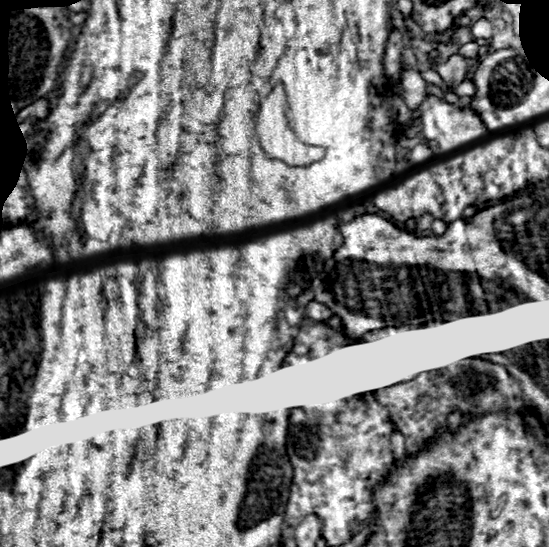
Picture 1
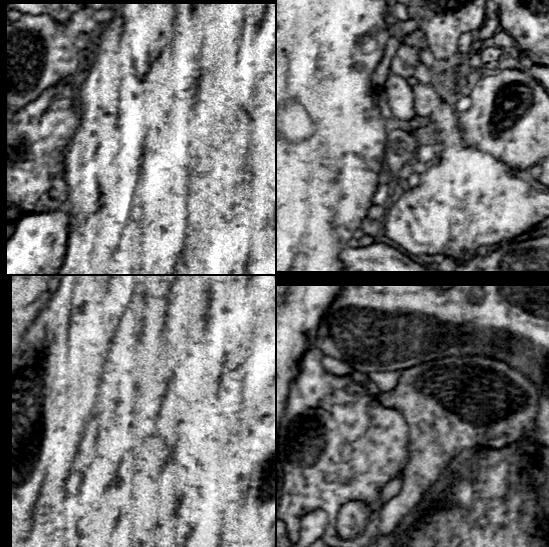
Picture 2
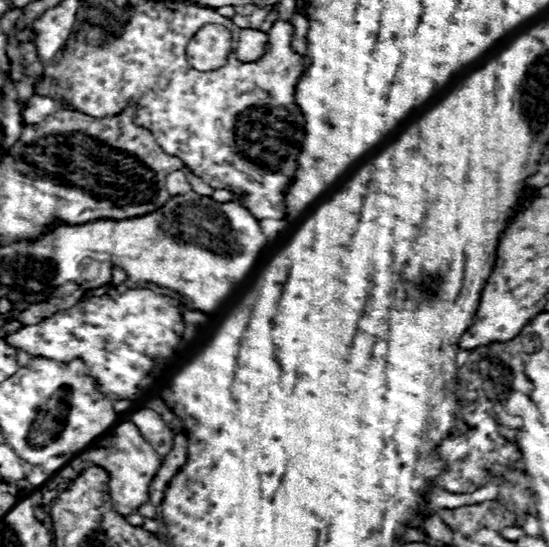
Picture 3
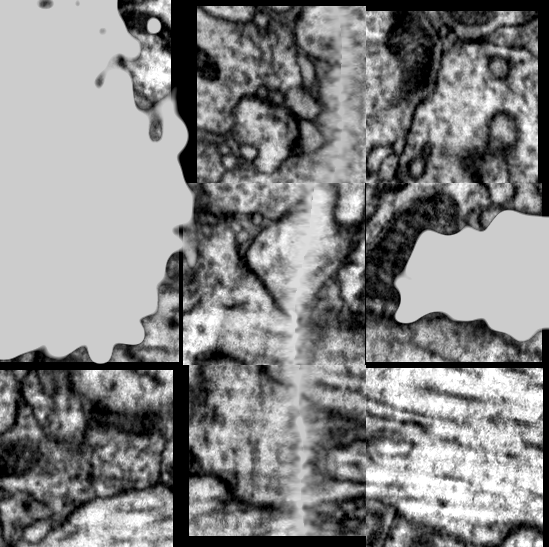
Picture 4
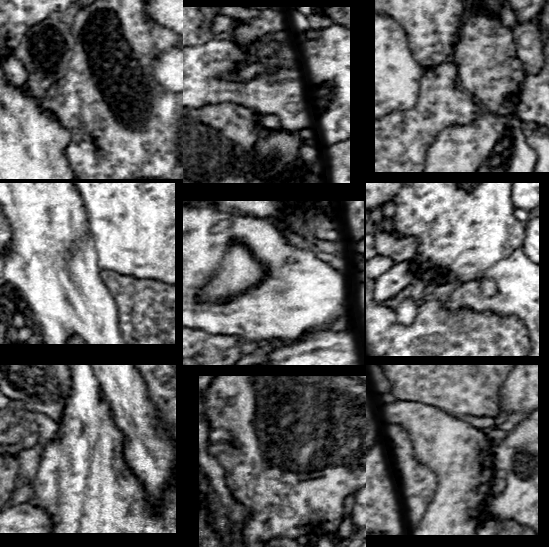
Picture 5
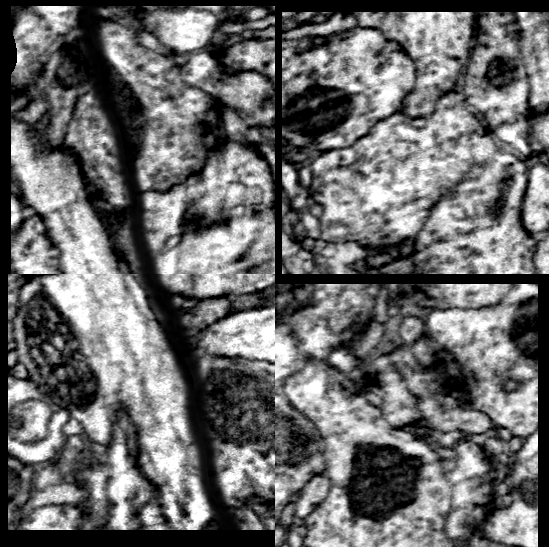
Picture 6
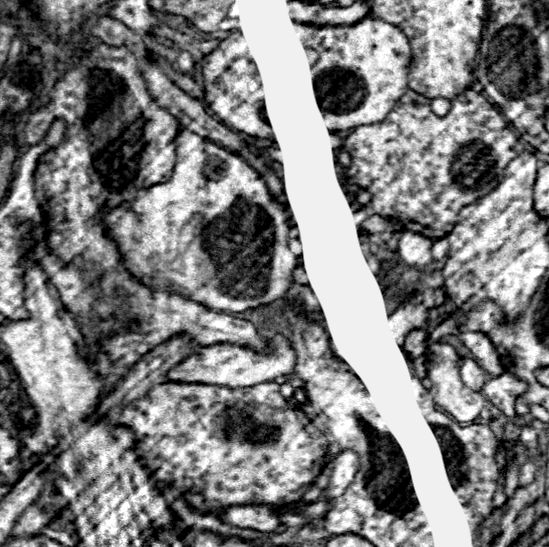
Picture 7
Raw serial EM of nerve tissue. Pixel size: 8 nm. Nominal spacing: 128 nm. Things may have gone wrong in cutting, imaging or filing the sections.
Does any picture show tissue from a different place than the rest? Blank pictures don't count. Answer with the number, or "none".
none

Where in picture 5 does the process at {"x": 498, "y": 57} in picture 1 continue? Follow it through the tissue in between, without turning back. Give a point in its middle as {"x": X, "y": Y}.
{"x": 457, "y": 196}

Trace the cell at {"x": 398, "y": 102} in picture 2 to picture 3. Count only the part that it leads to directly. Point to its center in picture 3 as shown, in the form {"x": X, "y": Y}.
{"x": 151, "y": 426}

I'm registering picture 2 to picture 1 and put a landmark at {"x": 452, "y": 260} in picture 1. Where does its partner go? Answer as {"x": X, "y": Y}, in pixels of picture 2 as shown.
{"x": 464, "y": 303}

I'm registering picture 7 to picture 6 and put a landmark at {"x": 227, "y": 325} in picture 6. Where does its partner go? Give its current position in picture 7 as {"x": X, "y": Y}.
{"x": 231, "y": 344}

